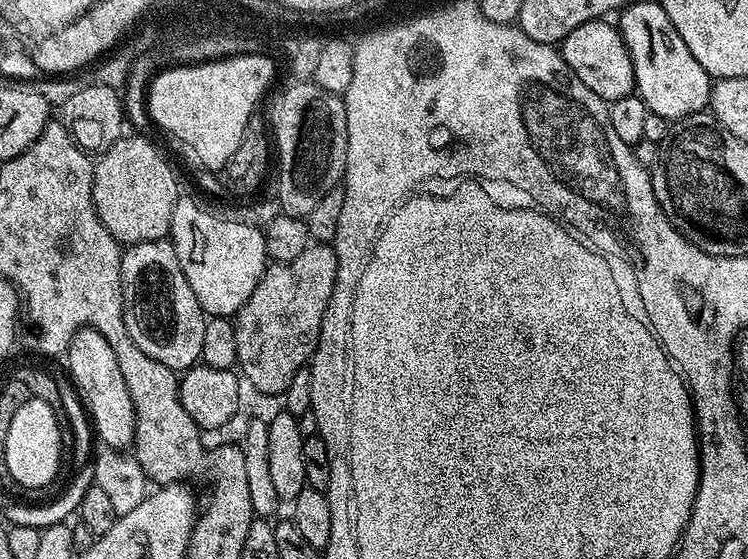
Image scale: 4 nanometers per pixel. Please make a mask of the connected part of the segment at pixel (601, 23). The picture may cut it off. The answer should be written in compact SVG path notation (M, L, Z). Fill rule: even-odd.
M604 18L588 20L577 28L571 28L566 39L559 45L566 66L570 66L570 70L574 70L574 74L578 74L578 78L582 78L582 82L605 102L633 95L636 86L634 66L624 39L620 36L620 29L615 23L608 22Z

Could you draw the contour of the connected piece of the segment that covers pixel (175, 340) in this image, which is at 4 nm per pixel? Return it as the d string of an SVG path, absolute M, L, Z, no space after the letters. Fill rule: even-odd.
M171 239L125 247L120 257L120 285L126 330L138 350L173 370L187 370L200 360L206 313L200 309L198 298L194 298L182 266L178 266Z

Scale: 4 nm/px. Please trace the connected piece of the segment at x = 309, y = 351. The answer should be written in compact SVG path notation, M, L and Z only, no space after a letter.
M328 242L309 243L308 248L302 250L298 258L294 258L294 262L285 264L272 262L264 269L258 286L254 286L254 294L246 298L246 302L234 317L238 338L236 359L238 372L258 391L265 392L268 396L279 397L290 386L290 378L294 378L294 374L298 374L298 370L305 368L311 361L322 326L322 314L326 314L326 302L330 298L330 290L334 290L337 270L336 251Z

